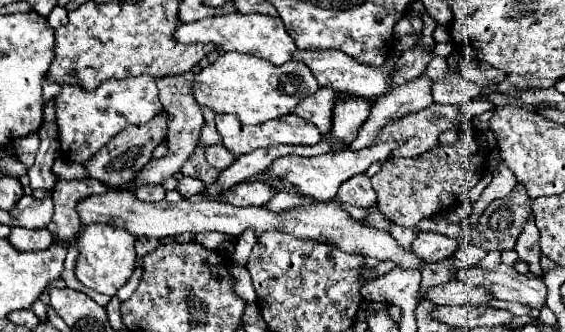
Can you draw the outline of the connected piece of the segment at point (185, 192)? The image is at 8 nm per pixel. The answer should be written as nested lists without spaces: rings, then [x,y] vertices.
[[[182,177],[182,179],[178,179],[178,185],[176,185],[178,193],[180,193],[184,199],[192,197],[194,193],[202,191],[204,187],[206,187],[206,185],[204,185],[202,181],[198,181],[198,179],[190,179],[190,177]]]

